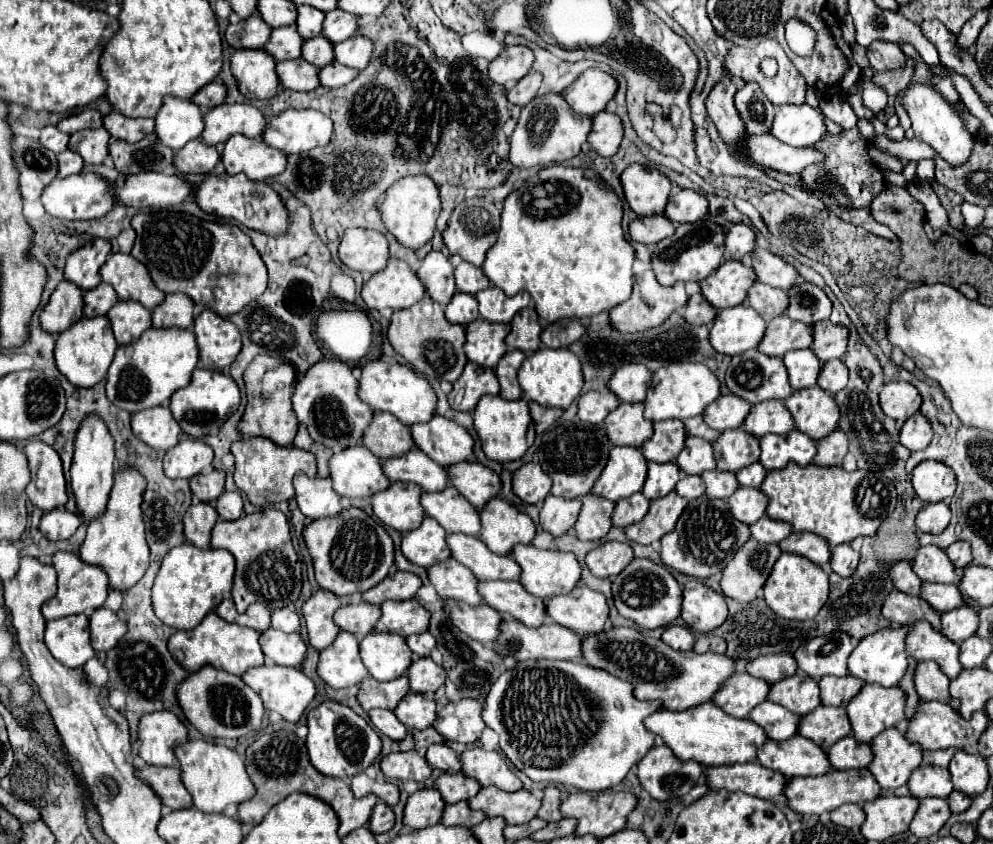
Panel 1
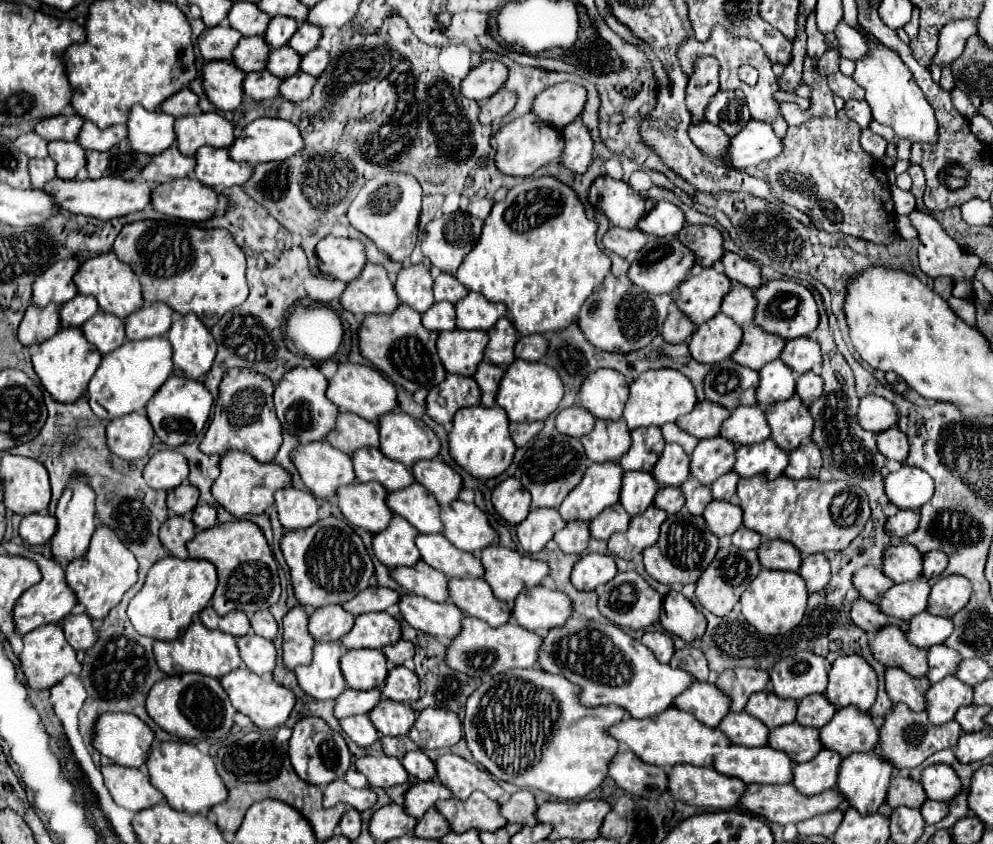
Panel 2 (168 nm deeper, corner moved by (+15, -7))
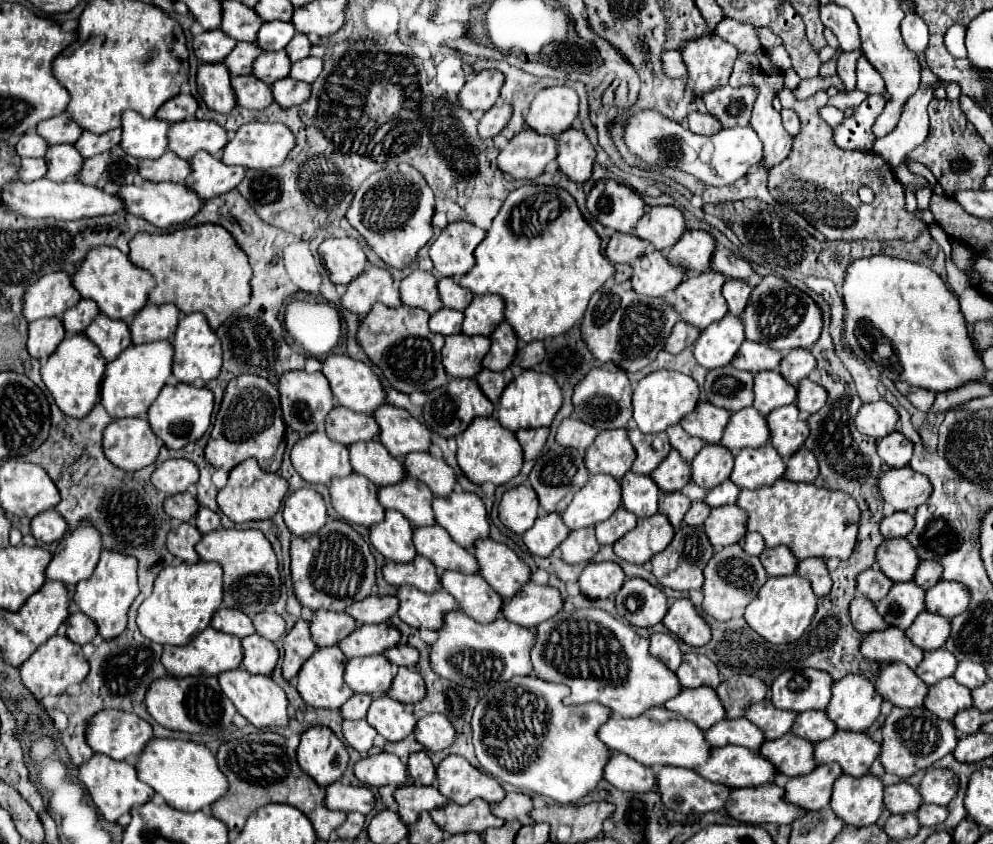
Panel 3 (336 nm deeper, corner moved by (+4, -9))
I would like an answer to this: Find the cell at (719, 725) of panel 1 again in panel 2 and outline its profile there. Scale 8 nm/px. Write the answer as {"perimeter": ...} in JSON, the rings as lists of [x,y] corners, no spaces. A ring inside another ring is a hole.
{"perimeter":[[[668,707],[666,711],[650,719],[622,719],[608,727],[608,735],[612,735],[618,743],[624,743],[644,763],[658,767],[674,767],[676,763],[712,767],[712,755],[722,751],[724,747],[730,747],[728,739],[724,739],[720,731],[704,727],[694,715],[684,713],[676,707]]]}

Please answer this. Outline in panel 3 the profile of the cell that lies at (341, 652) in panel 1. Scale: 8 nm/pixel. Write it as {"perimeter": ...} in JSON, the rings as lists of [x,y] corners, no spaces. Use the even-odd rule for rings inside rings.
{"perimeter":[[[335,647],[317,649],[297,675],[297,691],[311,707],[337,709],[351,695],[351,687],[343,681],[347,657]]]}

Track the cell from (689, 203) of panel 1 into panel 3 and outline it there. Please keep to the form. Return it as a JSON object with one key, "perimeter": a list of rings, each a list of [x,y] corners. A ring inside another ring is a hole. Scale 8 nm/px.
{"perimeter":[[[673,205],[647,207],[645,215],[635,227],[635,235],[649,241],[655,249],[671,249],[685,233],[685,215]]]}

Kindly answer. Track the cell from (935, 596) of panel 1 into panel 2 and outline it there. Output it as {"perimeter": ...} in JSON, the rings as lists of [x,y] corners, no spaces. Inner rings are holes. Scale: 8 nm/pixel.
{"perimeter":[[[924,577],[900,585],[892,585],[880,599],[878,599],[878,609],[884,615],[898,617],[904,621],[910,621],[914,615],[922,613],[926,609],[928,601],[928,591],[930,585]]]}

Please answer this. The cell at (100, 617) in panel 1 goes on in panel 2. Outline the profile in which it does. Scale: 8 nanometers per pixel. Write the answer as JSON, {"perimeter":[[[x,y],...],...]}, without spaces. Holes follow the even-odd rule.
{"perimeter":[[[80,613],[80,615],[68,615],[62,623],[62,631],[66,635],[66,641],[78,651],[78,649],[88,649],[94,645],[94,641],[98,639],[94,627],[92,627],[92,619],[88,619],[88,615]]]}

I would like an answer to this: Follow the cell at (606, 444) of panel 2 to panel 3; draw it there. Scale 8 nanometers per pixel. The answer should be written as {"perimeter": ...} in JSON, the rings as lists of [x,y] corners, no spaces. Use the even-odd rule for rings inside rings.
{"perimeter":[[[627,429],[601,431],[585,451],[585,465],[595,473],[609,473],[621,479],[635,461],[635,449],[627,437]]]}

